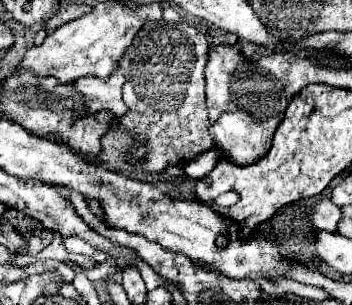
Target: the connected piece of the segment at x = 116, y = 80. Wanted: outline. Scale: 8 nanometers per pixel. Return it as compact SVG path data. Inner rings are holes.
M119 69L107 79L81 77L75 81L77 91L81 91L81 95L85 99L87 113L97 113L101 109L109 109L117 117L125 115L125 109L129 111L129 107L125 107L125 103L121 99L123 83L125 83L125 77L121 75Z

